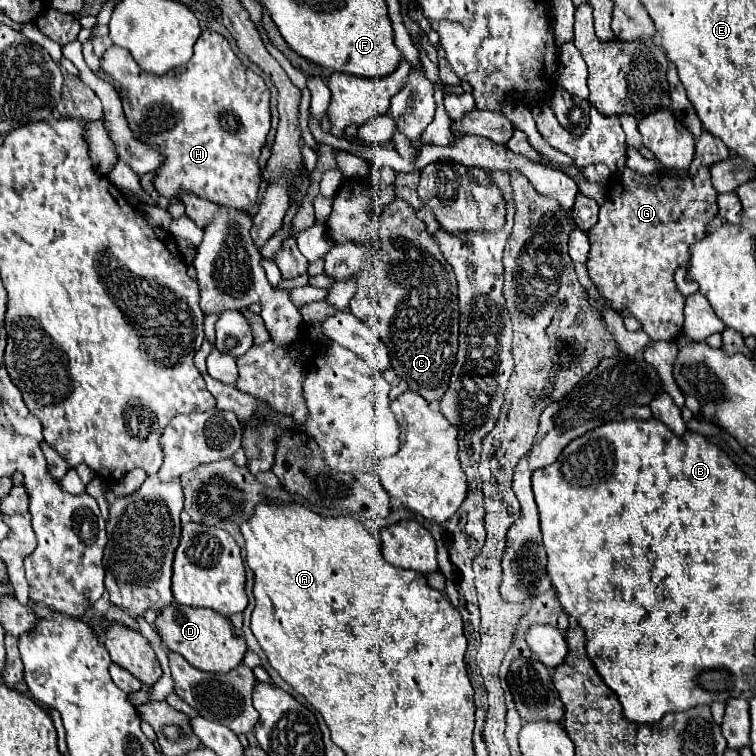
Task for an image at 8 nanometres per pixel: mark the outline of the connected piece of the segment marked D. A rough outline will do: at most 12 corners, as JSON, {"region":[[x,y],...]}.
{"region":[[172,603],[156,625],[200,671],[228,673],[246,639],[206,607]]}

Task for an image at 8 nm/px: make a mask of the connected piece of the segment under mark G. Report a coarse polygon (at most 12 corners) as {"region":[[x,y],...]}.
{"region":[[612,175],[588,275],[652,341],[682,335],[674,271],[718,213],[694,177]]}

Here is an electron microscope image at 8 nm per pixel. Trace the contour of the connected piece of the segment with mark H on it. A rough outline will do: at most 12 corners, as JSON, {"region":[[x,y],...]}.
{"region":[[226,37],[150,75],[112,45],[158,195],[256,203],[270,89]]}

